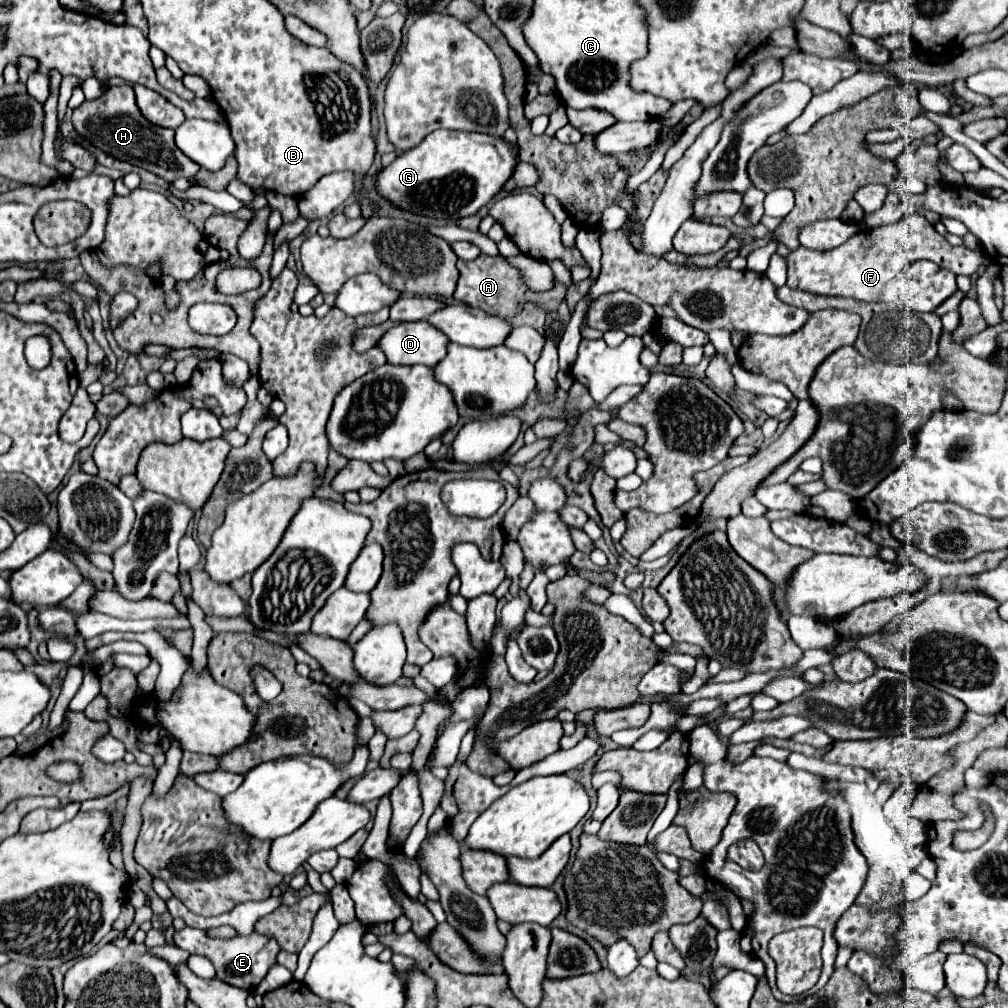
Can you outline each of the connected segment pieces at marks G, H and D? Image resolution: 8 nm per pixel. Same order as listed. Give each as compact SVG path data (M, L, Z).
M432 131L420 145L398 155L384 167L374 187L392 205L414 215L434 219L462 219L478 213L508 181L516 165L516 151L504 139L464 133L464 131Z
M130 85L110 87L100 99L84 101L72 115L74 129L80 137L90 141L94 147L102 149L106 155L112 155L120 161L132 163L136 167L144 167L146 171L174 181L178 177L194 177L200 169L198 163L190 161L174 143L174 131L152 125L138 109L134 99L134 89Z
M428 321L400 323L388 329L376 343L390 365L426 365L434 367L446 355L448 339Z

